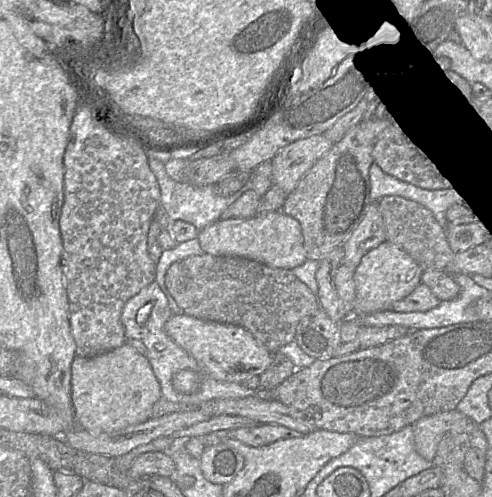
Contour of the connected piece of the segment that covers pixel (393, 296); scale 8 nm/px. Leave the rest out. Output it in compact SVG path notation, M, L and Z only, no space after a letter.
M385 241L368 251L355 269L355 310L360 315L386 311L391 304L405 298L420 283L423 268L405 251Z

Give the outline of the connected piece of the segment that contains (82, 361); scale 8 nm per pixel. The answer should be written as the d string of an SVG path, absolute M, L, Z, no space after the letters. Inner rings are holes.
M126 342L118 348L92 357L75 356L71 364L71 395L75 424L91 434L107 435L150 419L153 406L161 399L161 389L147 357Z

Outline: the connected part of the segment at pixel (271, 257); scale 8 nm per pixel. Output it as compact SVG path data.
M281 210L247 219L220 219L199 231L190 223L176 220L172 222L170 232L177 243L197 238L204 253L248 258L271 268L292 270L307 260L300 223Z

